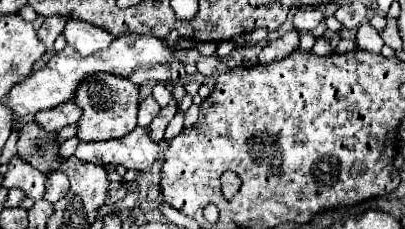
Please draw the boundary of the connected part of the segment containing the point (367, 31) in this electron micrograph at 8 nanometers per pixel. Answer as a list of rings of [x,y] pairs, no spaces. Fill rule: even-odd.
[[[363,23],[357,29],[357,47],[375,55],[381,55],[381,47],[383,47],[383,39],[379,37],[379,31],[375,27],[371,27],[369,23]]]

